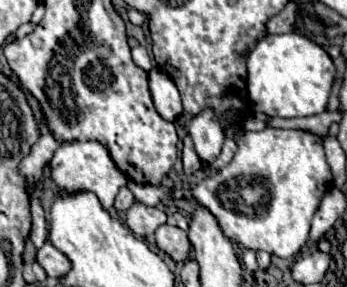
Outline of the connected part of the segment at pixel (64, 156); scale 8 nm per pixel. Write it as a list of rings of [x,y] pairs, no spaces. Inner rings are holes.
[[[76,141],[76,143],[64,143],[56,149],[54,157],[50,159],[50,179],[56,185],[58,193],[80,193],[80,191],[92,191],[100,205],[104,209],[112,209],[114,197],[122,185],[126,185],[126,177],[120,173],[120,169],[114,165],[110,153],[106,147],[98,141]]]

